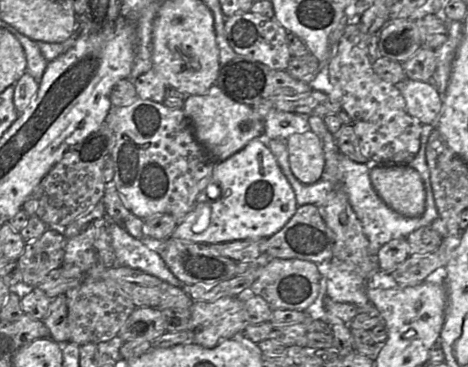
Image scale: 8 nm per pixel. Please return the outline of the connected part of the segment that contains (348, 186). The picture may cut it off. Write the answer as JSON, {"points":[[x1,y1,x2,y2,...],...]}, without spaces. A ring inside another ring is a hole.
{"points":[[432,124,422,125,420,149,416,156,407,164,420,174,426,192,425,211,419,217,405,217,395,212,377,195,370,181,370,169,376,166,376,163,370,162,369,160,367,163,356,163,340,153,339,165,342,186,347,193,348,201,360,221,363,232,368,239,369,254,374,258,376,258,380,247,385,243,395,238,406,238,411,232,420,227,430,226,431,223,439,217,430,181,430,171,426,162,426,145,434,128,435,127]]}

